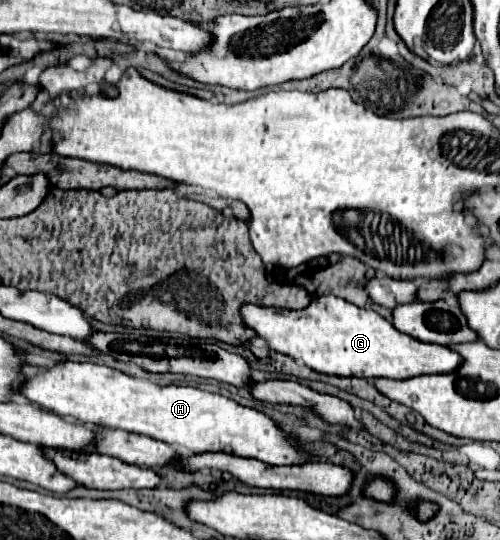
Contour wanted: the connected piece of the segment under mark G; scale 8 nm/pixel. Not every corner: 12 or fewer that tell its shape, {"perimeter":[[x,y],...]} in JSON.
{"perimeter":[[336,296],[248,304],[270,348],[328,376],[408,380],[462,366]]}

